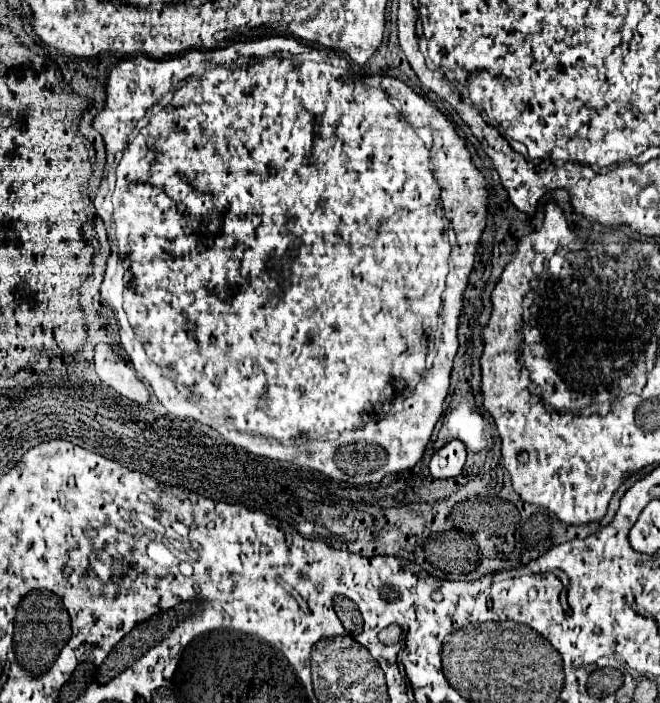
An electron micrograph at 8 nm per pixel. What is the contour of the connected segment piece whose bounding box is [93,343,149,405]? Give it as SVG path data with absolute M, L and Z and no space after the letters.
M99 343L95 347L93 367L95 367L99 381L103 381L103 385L111 385L111 389L115 389L115 393L123 393L123 397L131 397L131 401L137 401L139 405L143 405L147 401L147 397L149 397L147 387L135 375L135 371L131 377L131 369L127 369L123 359L113 351L111 345Z

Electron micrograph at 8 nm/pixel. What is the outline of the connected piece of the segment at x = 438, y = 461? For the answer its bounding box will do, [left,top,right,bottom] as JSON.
[429,439,465,479]

